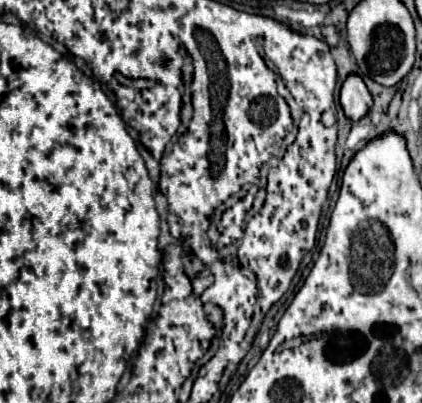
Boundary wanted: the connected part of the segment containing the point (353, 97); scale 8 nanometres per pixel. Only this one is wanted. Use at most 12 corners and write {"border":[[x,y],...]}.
{"border":[[349,74],[339,102],[347,118],[361,120],[373,106],[365,82]]}

